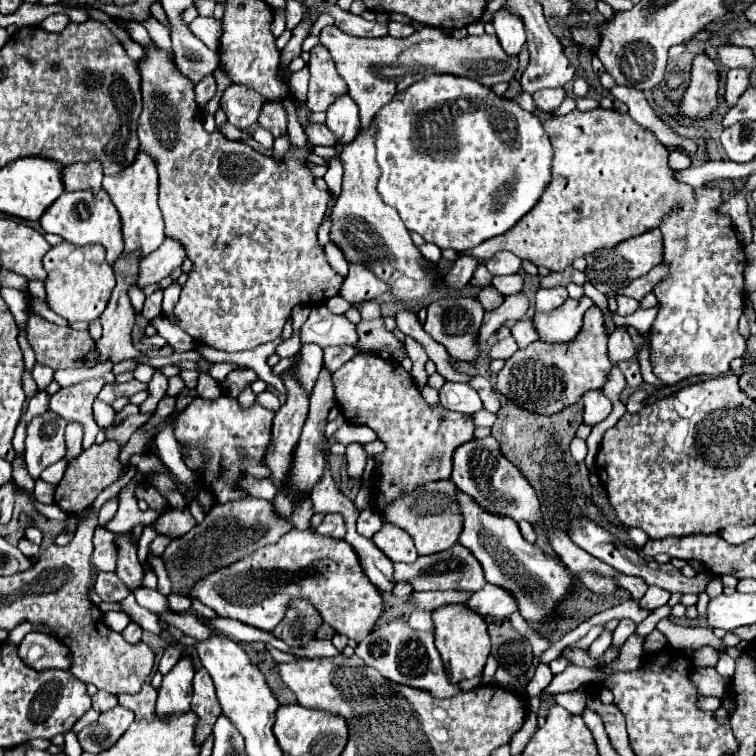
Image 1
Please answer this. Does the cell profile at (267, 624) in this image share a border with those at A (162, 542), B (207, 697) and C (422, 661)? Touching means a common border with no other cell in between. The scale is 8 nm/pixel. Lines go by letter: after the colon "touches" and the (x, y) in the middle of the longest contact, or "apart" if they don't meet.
A: apart
B: apart
C: touches (367, 635)

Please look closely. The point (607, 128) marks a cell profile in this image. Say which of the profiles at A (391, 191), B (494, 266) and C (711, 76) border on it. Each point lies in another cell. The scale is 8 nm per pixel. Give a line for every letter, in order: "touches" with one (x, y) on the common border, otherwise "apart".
A: touches (538, 200)
B: touches (505, 250)
C: apart

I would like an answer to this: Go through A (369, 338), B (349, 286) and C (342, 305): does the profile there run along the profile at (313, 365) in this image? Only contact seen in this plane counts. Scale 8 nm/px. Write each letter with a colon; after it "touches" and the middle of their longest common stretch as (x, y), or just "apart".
A: apart
B: apart
C: apart

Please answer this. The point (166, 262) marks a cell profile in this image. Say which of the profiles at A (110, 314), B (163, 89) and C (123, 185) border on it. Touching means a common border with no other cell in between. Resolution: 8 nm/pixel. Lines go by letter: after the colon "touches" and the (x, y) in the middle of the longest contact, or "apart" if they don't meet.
A: touches (137, 272)
B: touches (179, 244)
C: touches (153, 252)

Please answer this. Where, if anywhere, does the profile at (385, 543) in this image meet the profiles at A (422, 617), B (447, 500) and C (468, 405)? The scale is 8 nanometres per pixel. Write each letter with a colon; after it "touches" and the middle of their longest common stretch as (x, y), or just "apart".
A: apart
B: touches (408, 535)
C: apart

